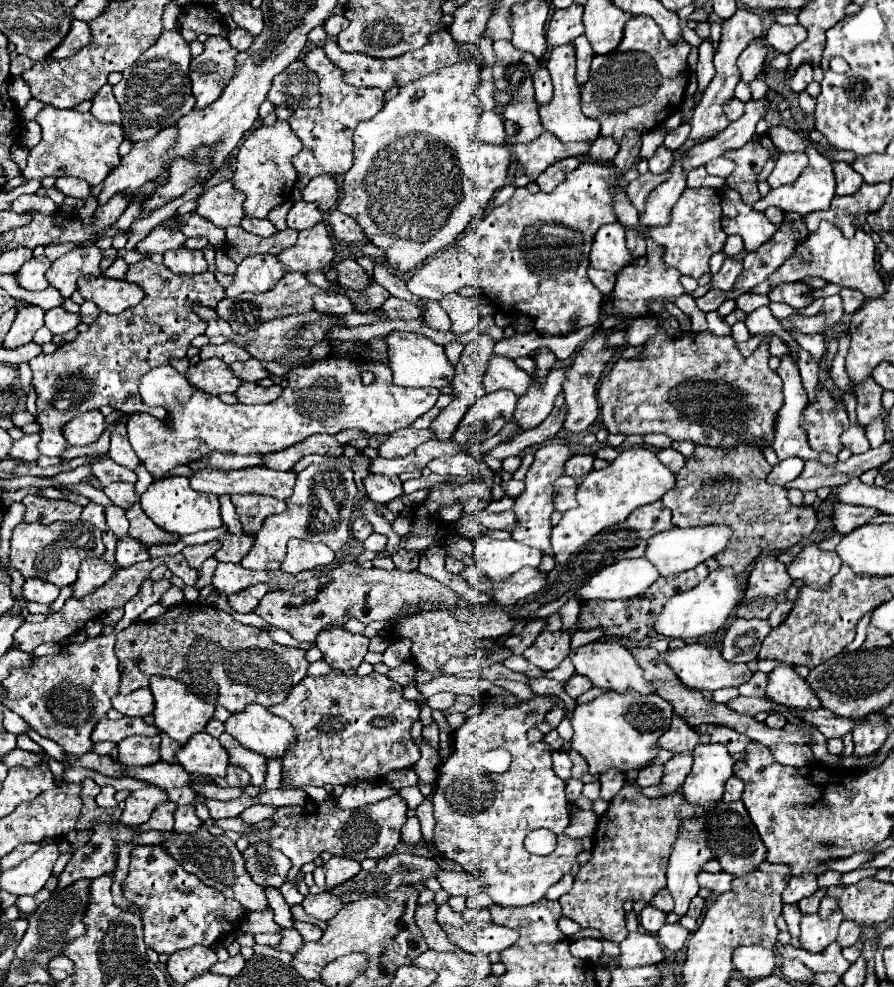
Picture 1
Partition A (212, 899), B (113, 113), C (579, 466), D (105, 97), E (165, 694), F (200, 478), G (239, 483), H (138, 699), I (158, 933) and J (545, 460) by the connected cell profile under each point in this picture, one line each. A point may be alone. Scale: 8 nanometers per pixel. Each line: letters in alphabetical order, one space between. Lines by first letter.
A I
B D
C
E
F G
H
J

